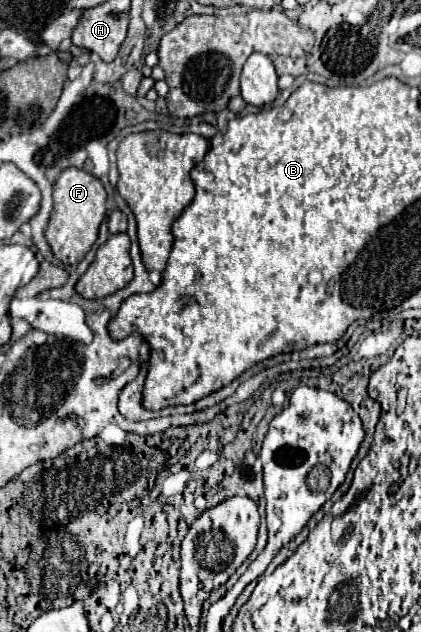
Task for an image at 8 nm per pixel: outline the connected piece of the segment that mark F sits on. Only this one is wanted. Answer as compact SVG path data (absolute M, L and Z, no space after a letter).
M76 167L64 169L54 183L54 209L44 231L44 237L54 257L60 259L66 267L76 267L80 259L88 253L88 249L94 245L104 213L106 213L106 191L102 183L82 169Z

